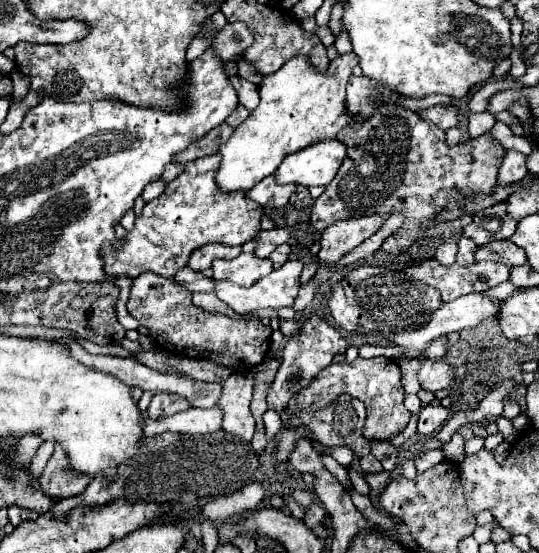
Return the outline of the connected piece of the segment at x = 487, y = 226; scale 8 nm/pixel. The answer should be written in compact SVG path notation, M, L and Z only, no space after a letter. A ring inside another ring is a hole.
M499 202L491 208L477 212L473 222L463 228L463 236L471 238L477 246L483 246L491 240L507 240L515 232L517 224L505 210L507 202Z

